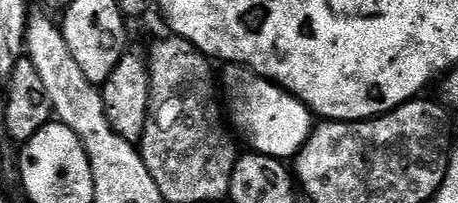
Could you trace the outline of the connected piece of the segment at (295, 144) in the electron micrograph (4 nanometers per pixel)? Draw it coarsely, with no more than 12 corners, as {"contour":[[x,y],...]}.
{"contour":[[244,65],[220,81],[237,134],[255,153],[297,157],[309,106]]}

